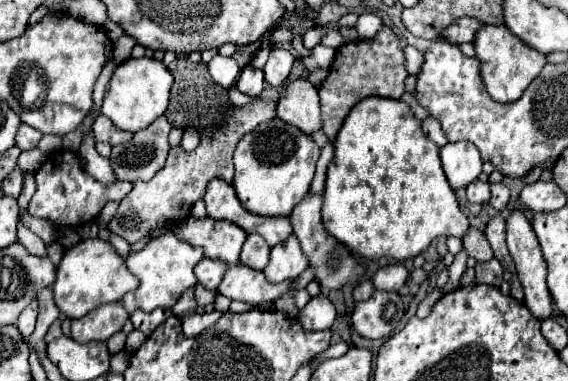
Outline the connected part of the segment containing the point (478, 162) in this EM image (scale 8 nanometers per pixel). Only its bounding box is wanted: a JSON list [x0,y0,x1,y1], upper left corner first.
[440,142,482,190]

